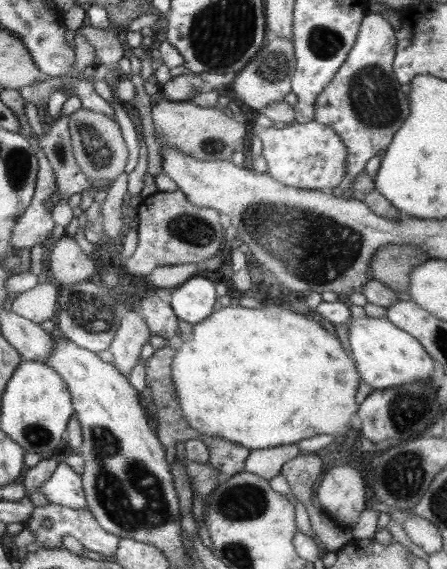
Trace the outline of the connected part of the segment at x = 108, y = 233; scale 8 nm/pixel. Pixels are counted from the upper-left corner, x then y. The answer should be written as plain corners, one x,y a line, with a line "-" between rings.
125,171
113,180
113,183
106,188
106,198
102,203
103,228
105,238
113,238
116,240
122,232
122,212
123,198
128,190
128,173

